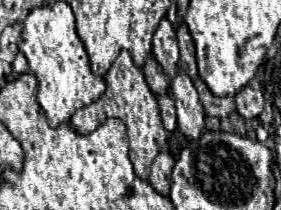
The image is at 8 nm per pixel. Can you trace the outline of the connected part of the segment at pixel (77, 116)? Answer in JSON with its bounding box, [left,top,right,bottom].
[71,50,167,180]

